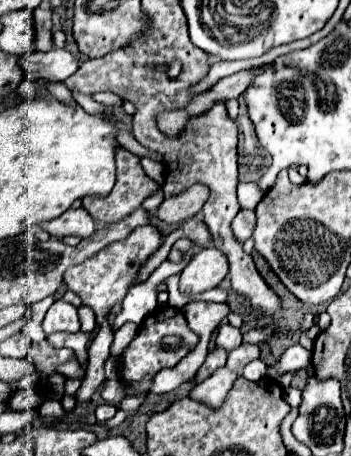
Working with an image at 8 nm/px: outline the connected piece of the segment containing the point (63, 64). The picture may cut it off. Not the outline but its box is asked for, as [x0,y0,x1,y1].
[20,48,78,82]

